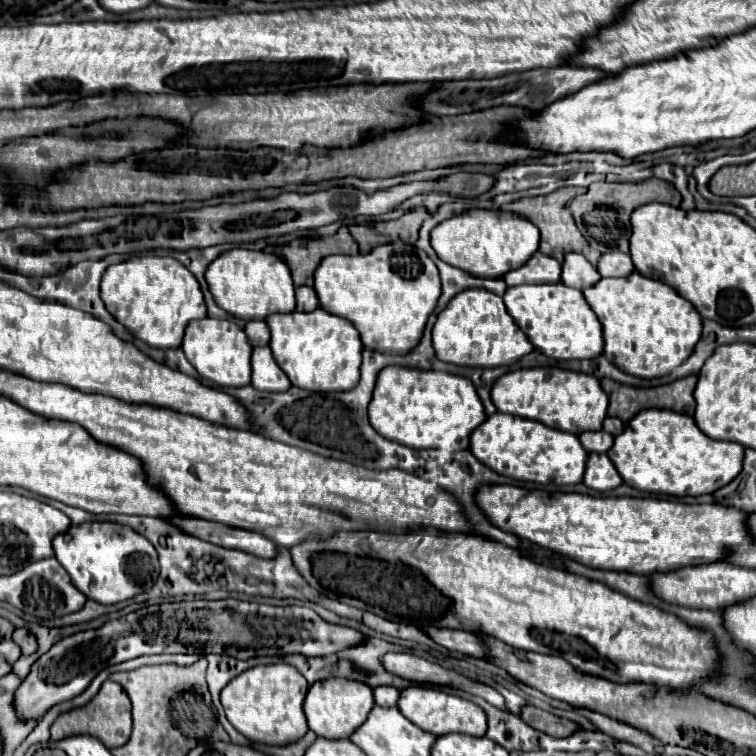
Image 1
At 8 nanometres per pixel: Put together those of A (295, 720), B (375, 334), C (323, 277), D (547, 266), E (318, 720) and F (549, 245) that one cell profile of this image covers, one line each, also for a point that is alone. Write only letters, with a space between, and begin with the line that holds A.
A
B C
D
E
F

